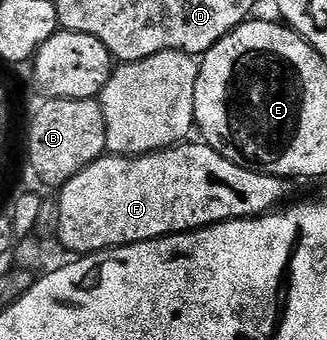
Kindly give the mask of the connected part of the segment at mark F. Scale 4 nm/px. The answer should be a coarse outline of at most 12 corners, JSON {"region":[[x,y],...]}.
{"region":[[204,142],[106,154],[60,185],[56,239],[107,252],[290,199]]}

